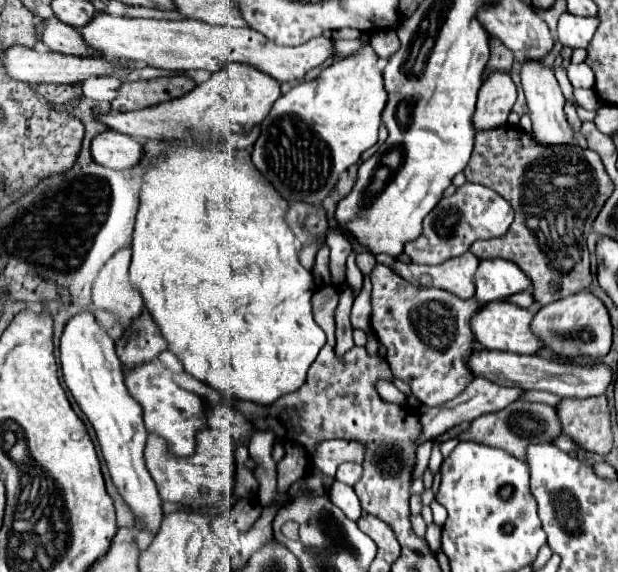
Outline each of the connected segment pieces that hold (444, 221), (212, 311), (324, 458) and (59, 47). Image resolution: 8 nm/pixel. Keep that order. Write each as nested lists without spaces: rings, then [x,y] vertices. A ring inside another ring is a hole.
[[[467,182],[461,188],[457,188],[457,192],[453,196],[439,200],[439,204],[423,220],[423,234],[415,242],[405,244],[405,254],[409,254],[415,264],[441,264],[453,256],[461,256],[477,240],[503,236],[507,232],[507,228],[511,226],[511,222],[513,222],[513,208],[509,206],[509,202],[505,198],[501,198],[497,192],[493,192],[481,184]]]
[[[187,140],[191,144],[187,146],[171,146],[169,152],[159,158],[153,168],[149,168],[143,176],[143,190],[141,190],[141,208],[137,212],[137,224],[133,232],[133,260],[129,268],[131,286],[141,294],[145,310],[151,314],[153,322],[157,324],[161,336],[167,342],[169,352],[173,352],[187,374],[193,378],[205,382],[213,390],[221,392],[221,396],[233,398],[233,400],[245,400],[253,404],[269,406],[281,396],[295,392],[305,384],[307,370],[317,358],[319,350],[325,344],[325,332],[317,326],[311,314],[311,296],[315,292],[315,280],[307,268],[299,262],[299,252],[295,244],[295,236],[285,222],[285,212],[289,204],[279,196],[279,192],[267,179],[253,166],[251,156],[247,152],[229,152],[227,148],[219,148],[219,144],[199,144],[193,140]]]
[[[325,440],[315,450],[313,464],[327,476],[335,476],[337,468],[343,462],[363,464],[365,444],[357,440]]]
[[[43,20],[41,22],[41,42],[55,52],[69,56],[97,56],[97,52],[89,52],[85,48],[85,40],[81,40],[81,32],[63,24],[61,20]]]

